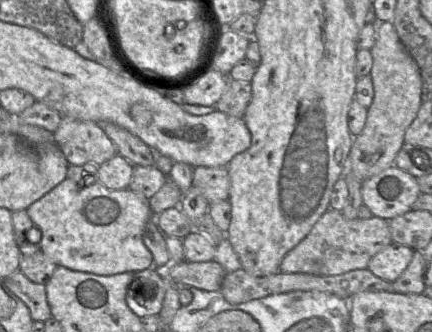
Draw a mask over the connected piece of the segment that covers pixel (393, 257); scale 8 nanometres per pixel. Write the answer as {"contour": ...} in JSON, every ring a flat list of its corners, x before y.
{"contour":[[391,242,370,259,366,268,375,276,393,282,407,268,413,253,411,248]]}

